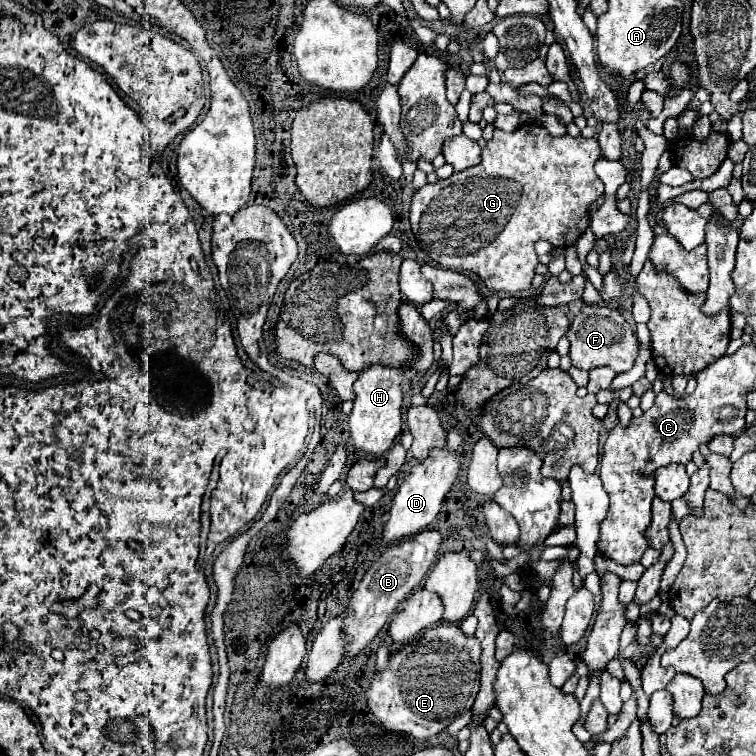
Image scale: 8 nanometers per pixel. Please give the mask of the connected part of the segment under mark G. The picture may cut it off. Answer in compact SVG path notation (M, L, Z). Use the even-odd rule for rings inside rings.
M528 122L522 124L518 130L514 132L502 132L502 130L494 130L494 138L486 144L486 148L482 150L482 162L474 168L462 170L462 172L454 172L448 180L436 180L434 184L426 184L422 186L414 198L412 198L412 206L410 206L410 224L412 224L412 232L420 244L420 248L444 270L454 270L454 272L462 272L462 274L472 274L476 276L488 290L492 292L520 292L520 290L528 290L532 286L532 278L534 278L534 268L538 264L538 256L534 252L534 244L536 240L548 240L554 248L568 248L572 244L576 244L576 240L586 232L586 228L590 226L590 214L588 214L588 206L604 194L604 184L600 182L600 178L594 172L594 164L604 158L600 144L596 138L550 138L550 134L546 132L546 128L538 126L536 122Z

